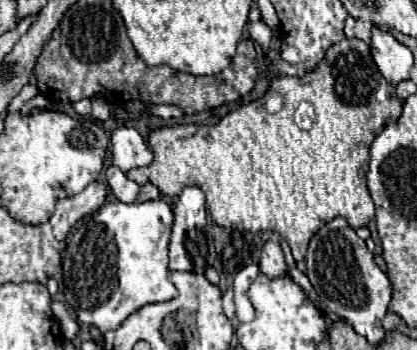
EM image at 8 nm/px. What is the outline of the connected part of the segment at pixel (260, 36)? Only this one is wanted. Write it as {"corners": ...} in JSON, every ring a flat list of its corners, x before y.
{"corners":[[261,17,261,21,257,21,257,23,249,23,249,33,251,33,251,39,257,41,263,49,269,49,271,37,277,35,279,29,271,29,271,27,263,21,263,17]]}

